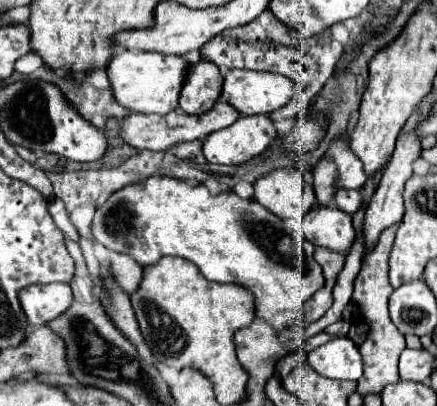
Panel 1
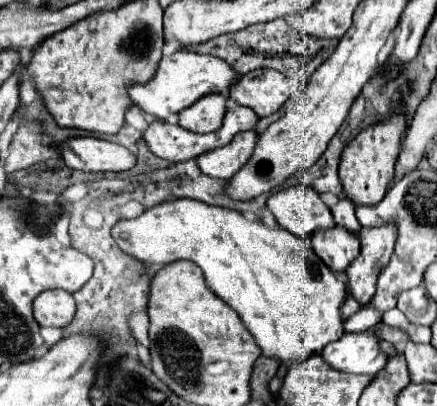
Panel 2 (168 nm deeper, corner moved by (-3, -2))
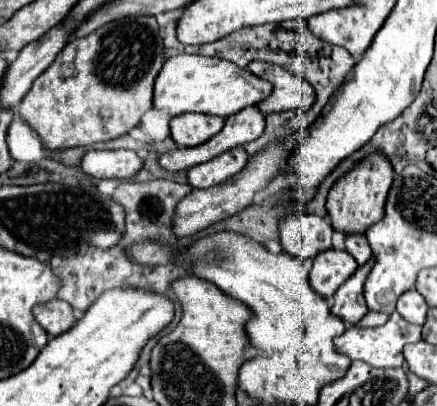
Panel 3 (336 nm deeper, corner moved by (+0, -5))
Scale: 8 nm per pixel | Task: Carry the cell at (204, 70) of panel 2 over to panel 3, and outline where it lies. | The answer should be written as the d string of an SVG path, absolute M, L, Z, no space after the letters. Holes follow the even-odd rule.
M181 54L169 58L163 64L155 80L153 106L167 110L171 116L179 116L185 112L199 112L199 114L229 118L247 106L257 106L261 100L265 100L271 94L271 90L273 90L271 82L257 78L245 68L233 66L233 62Z

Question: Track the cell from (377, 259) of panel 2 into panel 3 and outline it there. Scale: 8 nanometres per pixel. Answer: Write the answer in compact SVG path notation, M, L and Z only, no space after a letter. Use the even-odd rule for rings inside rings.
M373 258L365 266L361 266L353 274L353 278L349 278L337 290L337 294L331 300L331 312L335 316L339 316L347 326L357 324L367 314L367 306L365 306L365 300L361 298L361 290L363 290L365 278L367 278L371 268L373 268Z

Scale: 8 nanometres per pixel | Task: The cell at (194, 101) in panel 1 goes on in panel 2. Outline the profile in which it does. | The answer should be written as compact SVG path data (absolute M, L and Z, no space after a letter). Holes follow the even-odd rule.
M208 93L200 97L192 107L180 111L178 123L196 133L210 133L222 125L224 113L226 113L226 95Z

